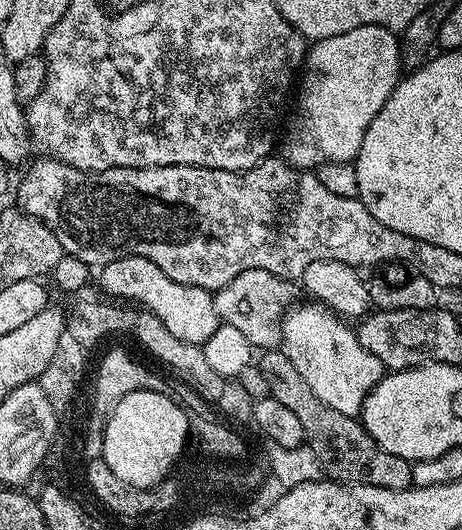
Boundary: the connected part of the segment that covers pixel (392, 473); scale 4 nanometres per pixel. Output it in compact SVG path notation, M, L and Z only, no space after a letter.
M267 350L257 360L257 367L267 383L266 391L269 396L281 402L298 417L304 431L306 447L313 450L324 473L330 479L338 480L341 484L368 484L385 490L405 490L412 487L412 461L401 458L397 454L389 454L389 450L381 450L377 442L363 428L356 417L341 414L333 410L325 402L313 394L306 385L297 369L282 350Z

